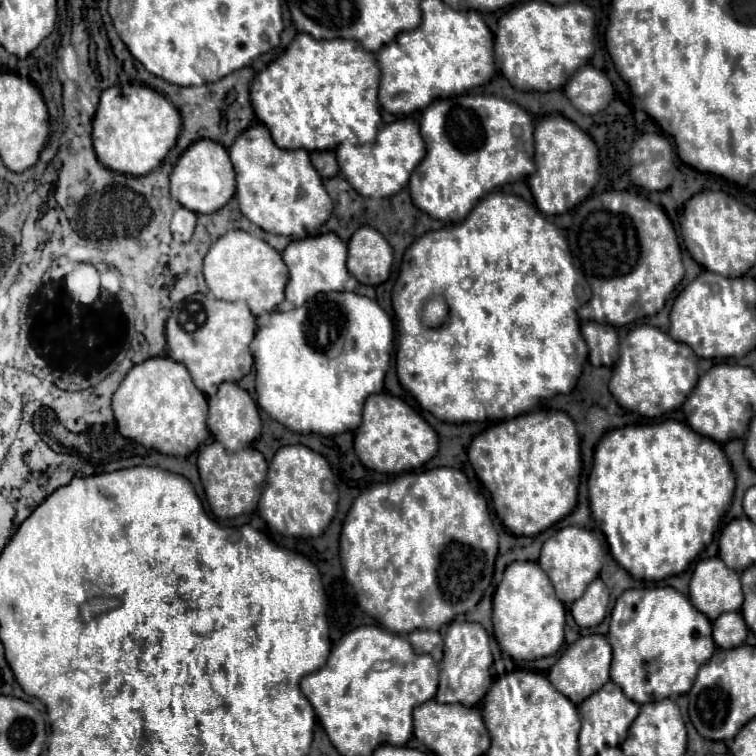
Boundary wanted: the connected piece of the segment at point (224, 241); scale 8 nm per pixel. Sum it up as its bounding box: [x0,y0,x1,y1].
[203,229,289,317]

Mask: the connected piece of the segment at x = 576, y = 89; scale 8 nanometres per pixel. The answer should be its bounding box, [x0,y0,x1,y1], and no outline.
[565,63,613,115]

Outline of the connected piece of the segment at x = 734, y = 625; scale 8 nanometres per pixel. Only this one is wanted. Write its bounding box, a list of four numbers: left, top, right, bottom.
[713,613,747,647]

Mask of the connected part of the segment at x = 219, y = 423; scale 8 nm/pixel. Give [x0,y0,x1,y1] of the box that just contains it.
[207,383,261,451]

